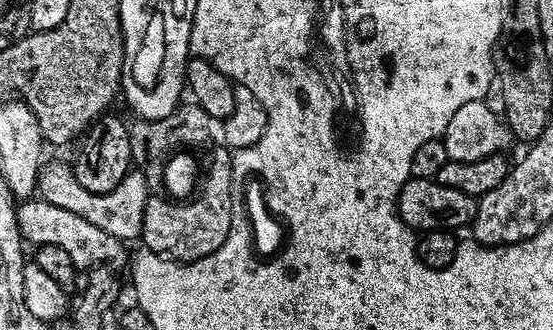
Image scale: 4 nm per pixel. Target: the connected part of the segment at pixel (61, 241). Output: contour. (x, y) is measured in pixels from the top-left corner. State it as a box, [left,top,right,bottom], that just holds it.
[17,197,129,271]

